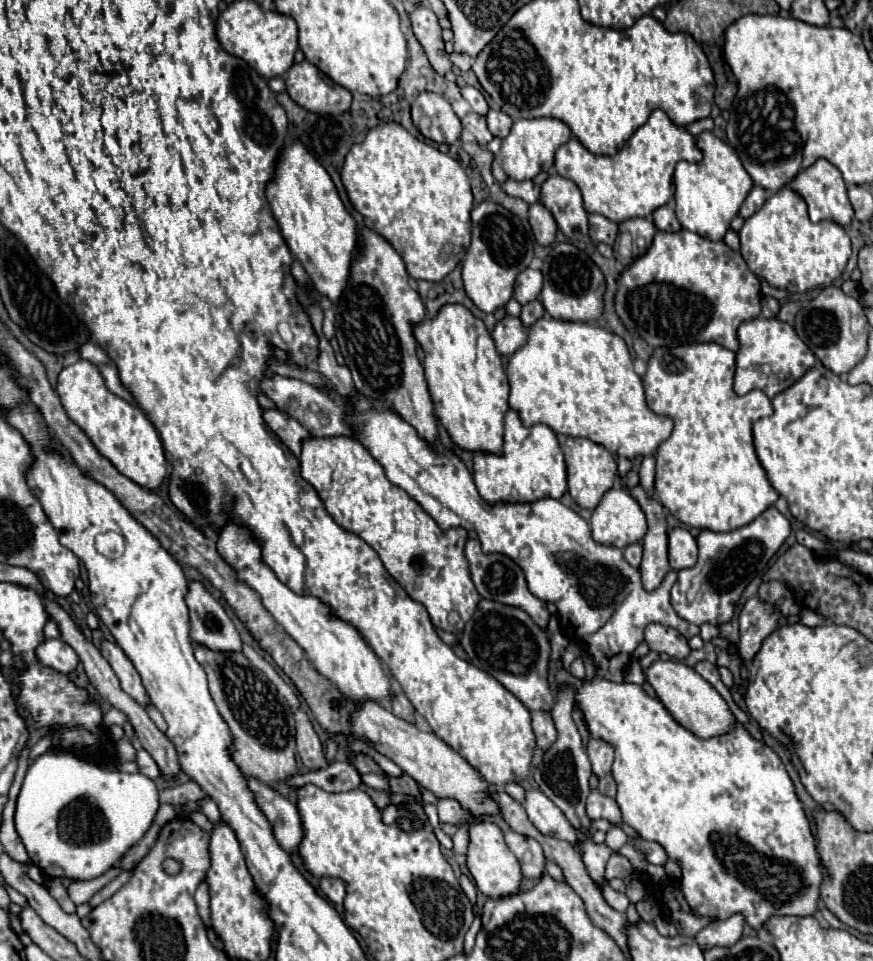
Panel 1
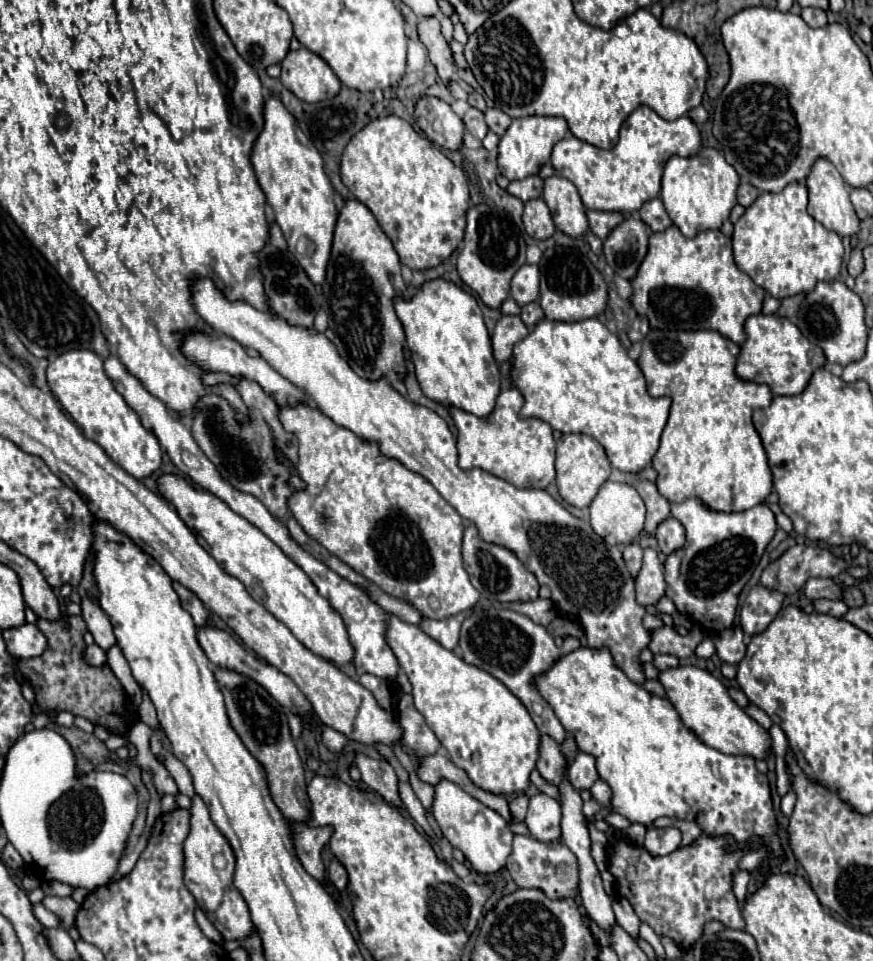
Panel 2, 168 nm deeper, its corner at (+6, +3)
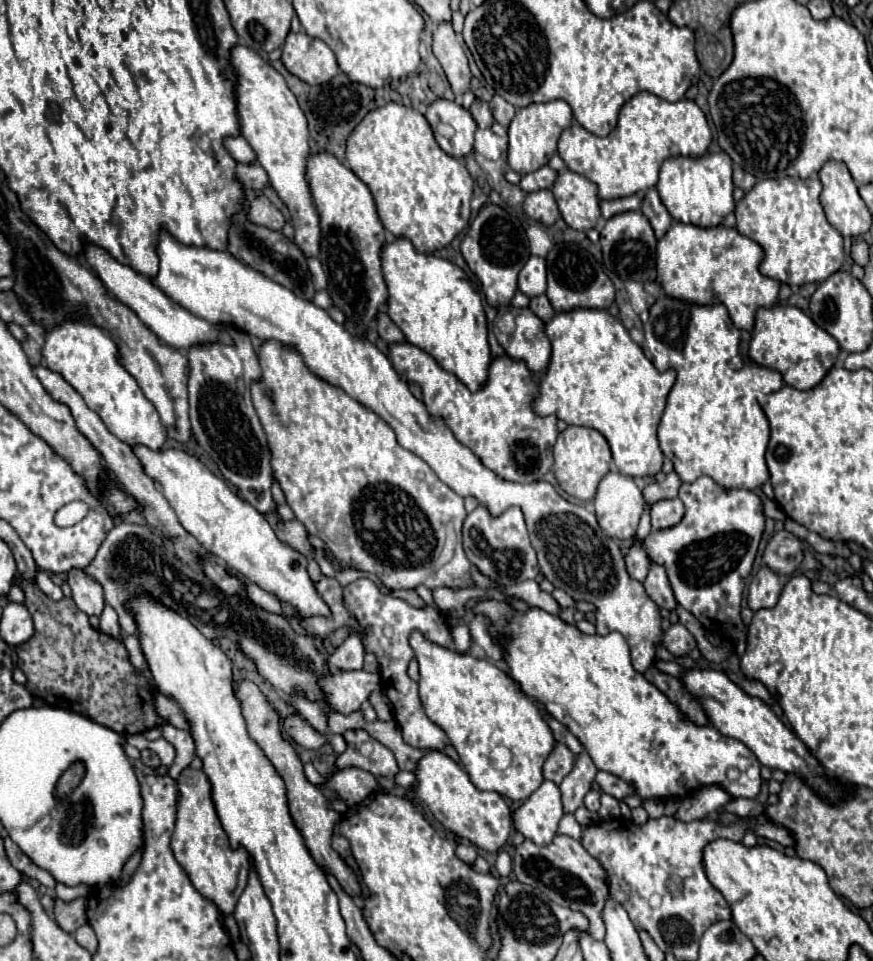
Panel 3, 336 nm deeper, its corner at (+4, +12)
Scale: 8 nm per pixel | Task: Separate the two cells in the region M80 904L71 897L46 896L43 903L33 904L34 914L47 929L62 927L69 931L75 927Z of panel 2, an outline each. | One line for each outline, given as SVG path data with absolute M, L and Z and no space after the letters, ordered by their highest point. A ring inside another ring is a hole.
M46 896L43 899L43 904L46 909L53 912L60 920L60 927L69 931L75 927L75 918L80 904L75 902L71 897Z
M43 903L33 904L34 914L47 929L60 927L60 920L53 912L50 912Z

